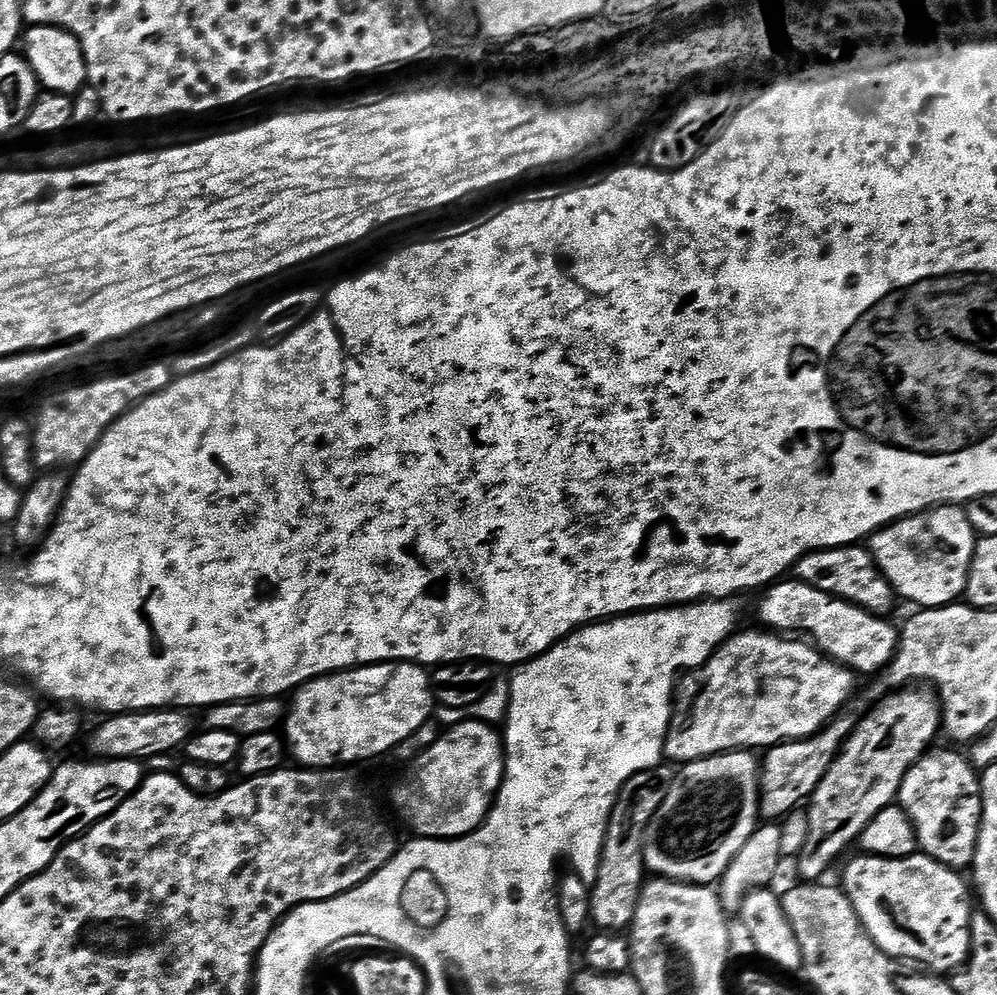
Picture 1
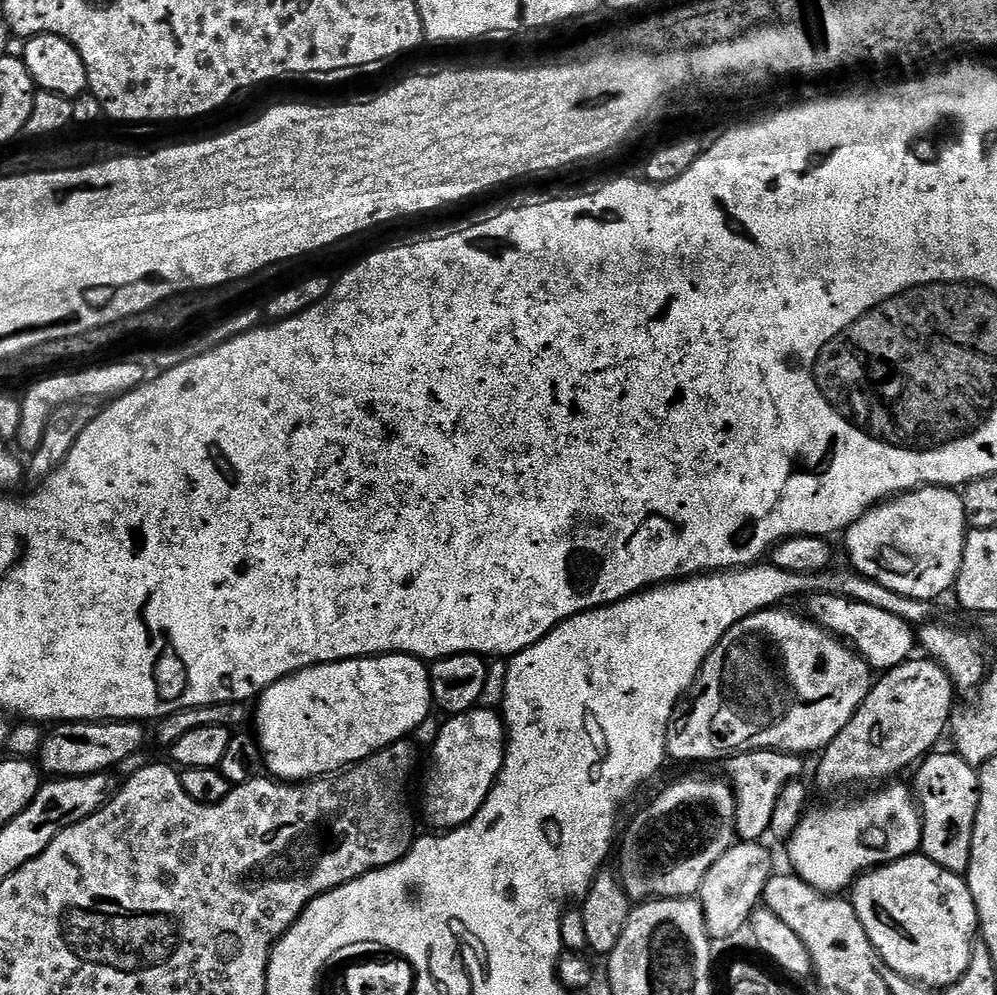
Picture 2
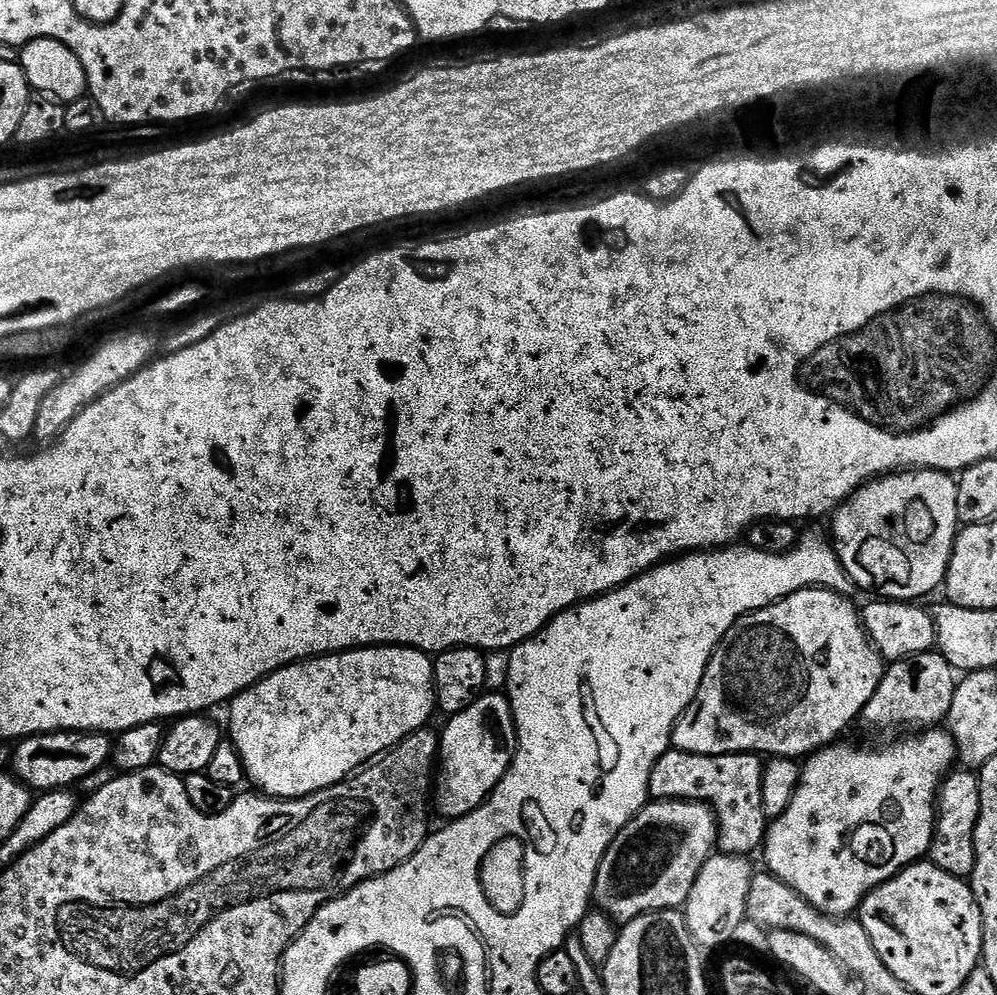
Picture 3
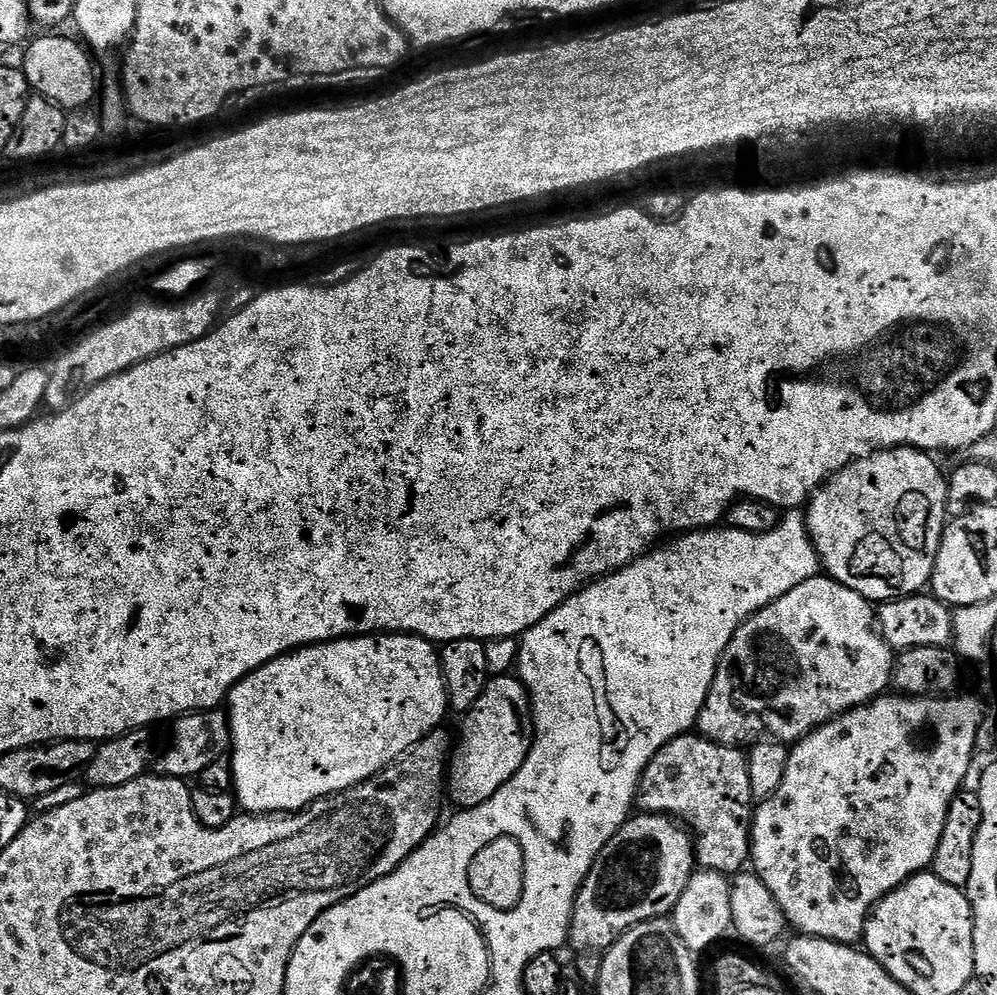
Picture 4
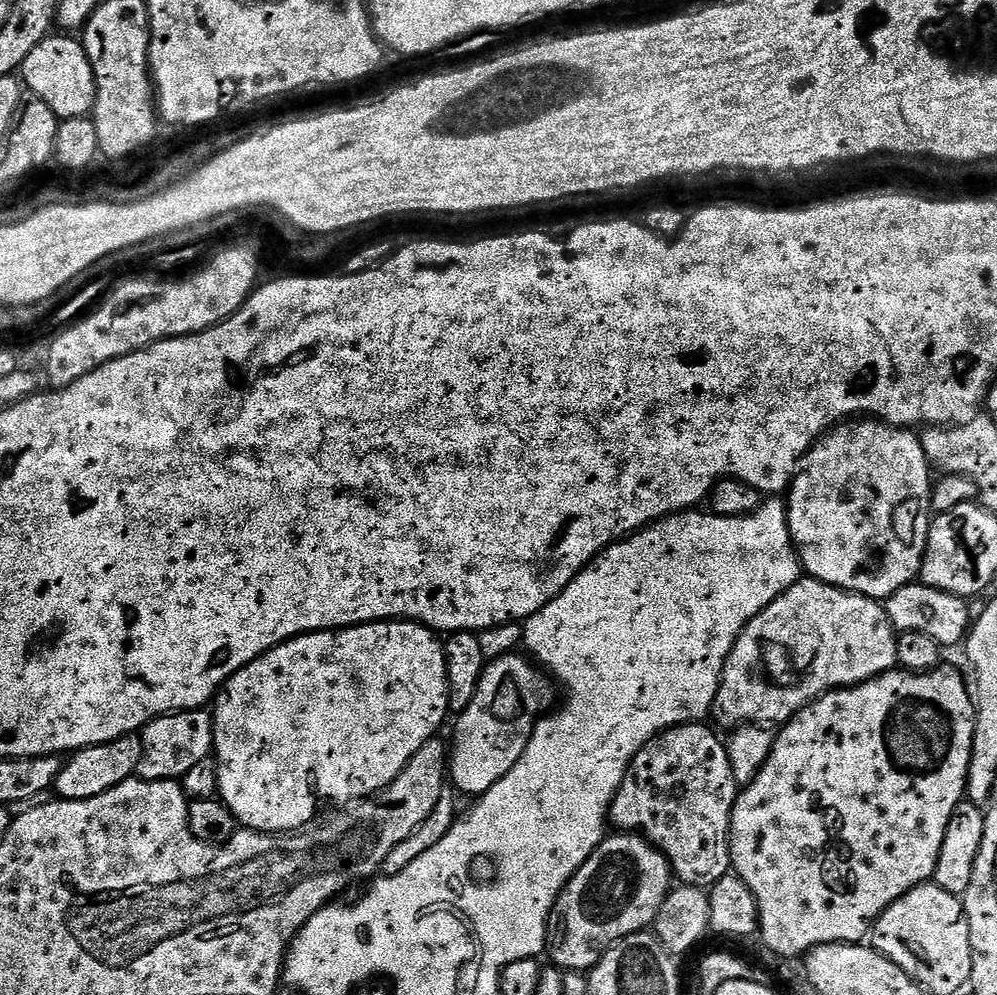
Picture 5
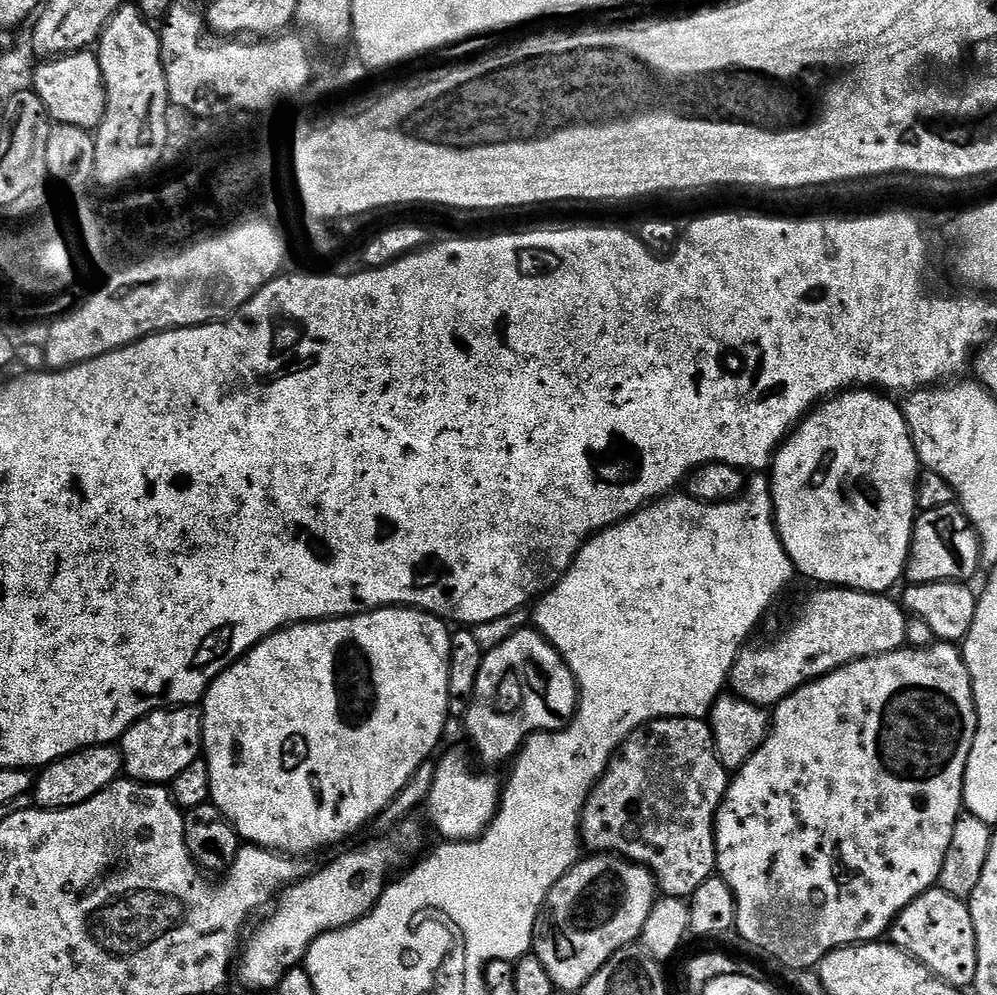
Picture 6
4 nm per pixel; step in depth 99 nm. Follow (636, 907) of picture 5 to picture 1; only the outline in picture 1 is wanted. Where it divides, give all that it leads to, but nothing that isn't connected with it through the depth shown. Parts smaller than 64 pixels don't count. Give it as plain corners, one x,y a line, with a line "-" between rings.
751,751
692,760
677,771
670,794
644,832
644,867
653,877
712,886
761,823
760,765

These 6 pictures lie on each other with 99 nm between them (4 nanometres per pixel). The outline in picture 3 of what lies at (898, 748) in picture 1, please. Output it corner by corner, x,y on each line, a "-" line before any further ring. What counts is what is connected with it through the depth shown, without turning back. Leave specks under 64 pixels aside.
938,650
919,652
889,663
878,690
874,690
874,698
866,702
863,723
872,728
904,728
900,730
927,730
943,725
948,719
950,702
954,702
957,683
958,673
952,661

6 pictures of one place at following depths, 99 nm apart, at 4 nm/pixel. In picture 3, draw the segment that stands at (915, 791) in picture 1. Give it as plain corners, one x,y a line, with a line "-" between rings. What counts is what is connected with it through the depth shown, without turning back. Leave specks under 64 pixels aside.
953,770
944,778
938,797
936,833
932,835
931,863
946,874
961,878
971,877
976,865
976,827
980,817
980,778
975,771

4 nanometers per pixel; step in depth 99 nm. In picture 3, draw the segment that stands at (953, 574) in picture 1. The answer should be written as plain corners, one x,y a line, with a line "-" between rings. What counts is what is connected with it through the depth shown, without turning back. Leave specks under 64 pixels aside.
917,468
915,470
901,470
891,474
875,477
863,484
831,513
832,532
830,528
830,539
832,547
835,548
846,574
850,574
853,585
857,589
873,588
876,594
889,600
902,600
905,602
916,602
921,598
919,596
928,596
932,591
939,589
944,582
944,576
948,573
948,563
952,557
952,547
956,541
956,534
960,519
958,518
958,486
955,475
939,472
933,468

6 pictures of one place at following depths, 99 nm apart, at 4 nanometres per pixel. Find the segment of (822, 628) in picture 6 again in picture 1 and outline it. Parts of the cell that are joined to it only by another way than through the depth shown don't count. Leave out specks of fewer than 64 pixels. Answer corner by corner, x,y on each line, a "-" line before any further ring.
759,630
760,632
737,631
728,637
719,648
713,652
710,659
704,663
703,668
697,668
687,677
688,684
681,683
674,693
674,703
672,706
672,721
668,727
668,737
664,739
664,755
669,761
683,766
692,760
701,760
707,756
717,756
723,752
734,752
737,750
767,750
775,744
783,744
789,740
804,740
807,736
814,736
817,732
831,724
835,716
845,711
848,699
852,696
852,679
854,673
852,669
845,668
842,664
828,659
819,648
800,638
789,638
784,634
777,634
771,630

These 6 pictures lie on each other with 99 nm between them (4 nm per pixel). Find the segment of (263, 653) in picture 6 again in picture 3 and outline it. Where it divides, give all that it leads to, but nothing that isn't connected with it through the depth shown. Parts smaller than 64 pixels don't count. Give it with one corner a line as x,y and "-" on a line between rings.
377,646
374,648
353,648
351,652
333,652
327,656
313,656
310,660
300,660
296,664
288,664
284,668
280,668
277,672
271,672
266,678
262,678
254,686
250,686
244,692
238,693
237,696
233,696
230,701
230,709
232,713
229,714
228,720
232,723
232,732
230,732
230,739
236,743
236,749
238,754
242,758
244,763
245,777
250,781
252,780
253,789
259,790
263,795
273,797
278,800
297,800
303,796
309,796
314,794
318,790
326,790
332,788
336,784
341,784
343,780
347,780
349,776
353,775
357,770
365,767
369,762
381,757
385,752
393,749
396,745
401,744
407,736
414,734
419,728
425,727
429,723
428,719
431,718
432,712
437,711
436,706
436,687
434,686
434,674
432,673
433,657
427,652
420,652
416,648
410,648
407,646

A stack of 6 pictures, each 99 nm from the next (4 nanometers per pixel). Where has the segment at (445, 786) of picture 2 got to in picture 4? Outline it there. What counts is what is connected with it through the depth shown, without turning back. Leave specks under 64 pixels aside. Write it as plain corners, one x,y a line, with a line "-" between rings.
505,674
494,676
489,679
488,684
484,687
484,693
474,702
474,706
468,712
463,713
462,720
464,725
460,728
460,737
455,737
454,751
450,756
450,779
447,781
446,788
450,793
450,800
457,805
457,809
473,808
490,798
526,762
528,752
532,748
533,731
530,727
530,701
528,692
524,684
515,675

